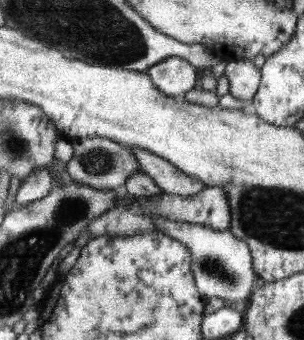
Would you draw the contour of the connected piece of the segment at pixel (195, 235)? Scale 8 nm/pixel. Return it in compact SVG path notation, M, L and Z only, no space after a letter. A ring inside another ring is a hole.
M153 217L156 229L189 246L193 253L192 269L199 292L204 297L219 297L236 306L240 301L249 304L259 275L253 270L253 257L249 245L234 237L230 231L218 231L194 223Z

